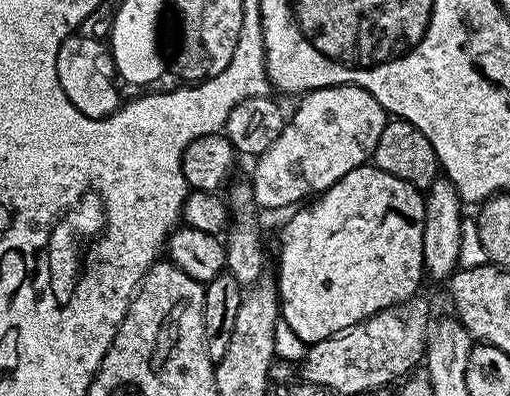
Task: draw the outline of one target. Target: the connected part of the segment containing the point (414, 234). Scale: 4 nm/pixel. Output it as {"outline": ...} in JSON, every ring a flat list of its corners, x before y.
{"outline":[[374,164,359,166,354,172,342,176,329,190,324,191,315,199,313,206,305,210,297,209,292,219,280,230,280,259,276,262,276,274,274,281,276,289,280,291,280,312,282,322,289,330,293,330,305,343,311,344,318,340,326,340,378,312,382,312,391,306,399,306,408,301,417,293,420,286,420,277,425,277,424,253,422,252,422,236,424,235,424,221,426,220,426,208,424,207,425,195,414,189,406,180,398,180,398,176,390,176,390,172,382,172]]}

